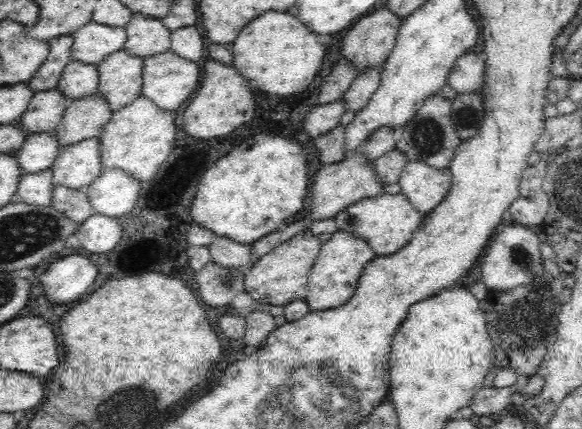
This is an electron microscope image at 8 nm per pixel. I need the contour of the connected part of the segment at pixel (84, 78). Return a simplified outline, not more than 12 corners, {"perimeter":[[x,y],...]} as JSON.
{"perimeter":[[74,59],[57,83],[72,101],[96,94],[97,64]]}

